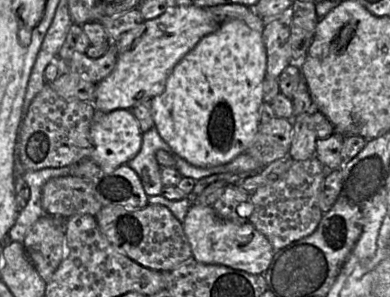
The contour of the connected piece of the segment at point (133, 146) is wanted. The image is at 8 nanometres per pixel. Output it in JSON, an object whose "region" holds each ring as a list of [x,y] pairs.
{"region":[[[95,109],[90,133],[94,150],[89,159],[103,169],[127,164],[141,149],[143,133],[129,109],[108,113]]]}

